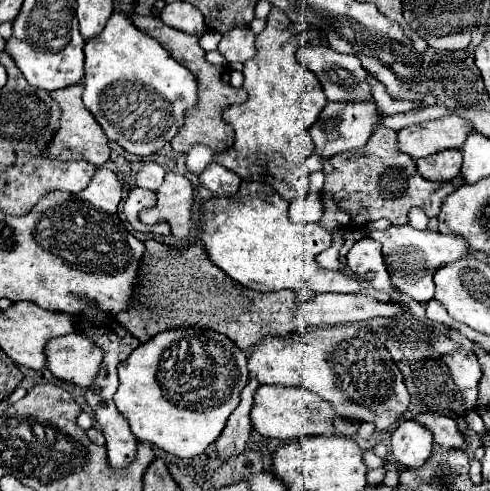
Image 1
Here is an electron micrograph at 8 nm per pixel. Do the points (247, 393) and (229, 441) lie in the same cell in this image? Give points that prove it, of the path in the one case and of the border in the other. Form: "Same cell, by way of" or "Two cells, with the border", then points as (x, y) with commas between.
Same cell, by way of (239, 413), (233, 422)

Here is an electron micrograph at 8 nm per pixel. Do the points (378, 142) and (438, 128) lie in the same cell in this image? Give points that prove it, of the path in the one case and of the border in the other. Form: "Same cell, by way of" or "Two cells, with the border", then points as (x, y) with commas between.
Two cells, with the border (396, 132), (398, 137), (399, 149), (402, 149), (403, 153), (407, 153), (407, 155), (410, 155), (415, 160)

